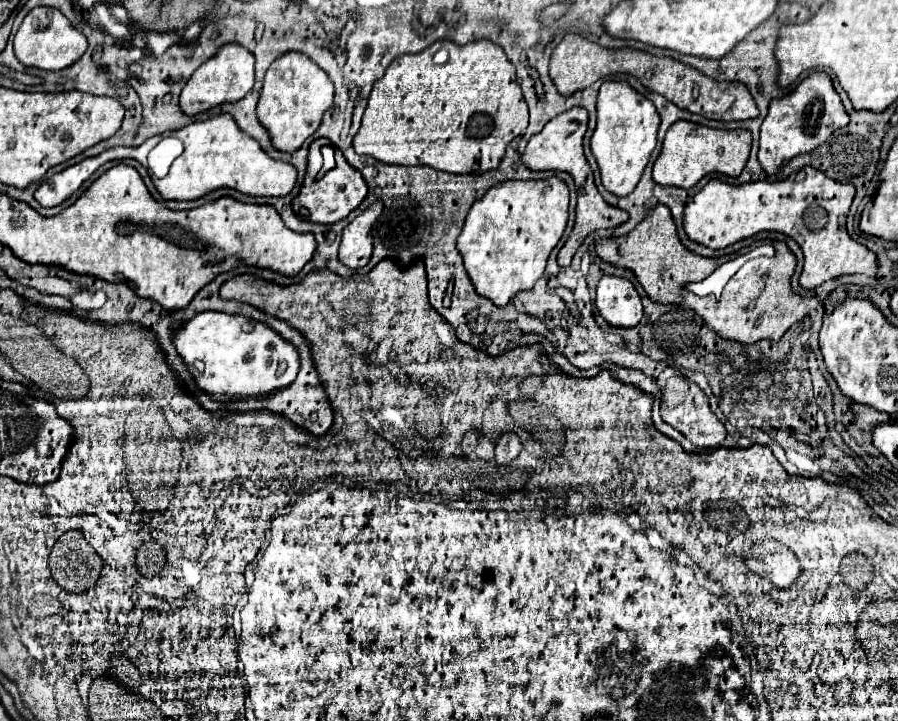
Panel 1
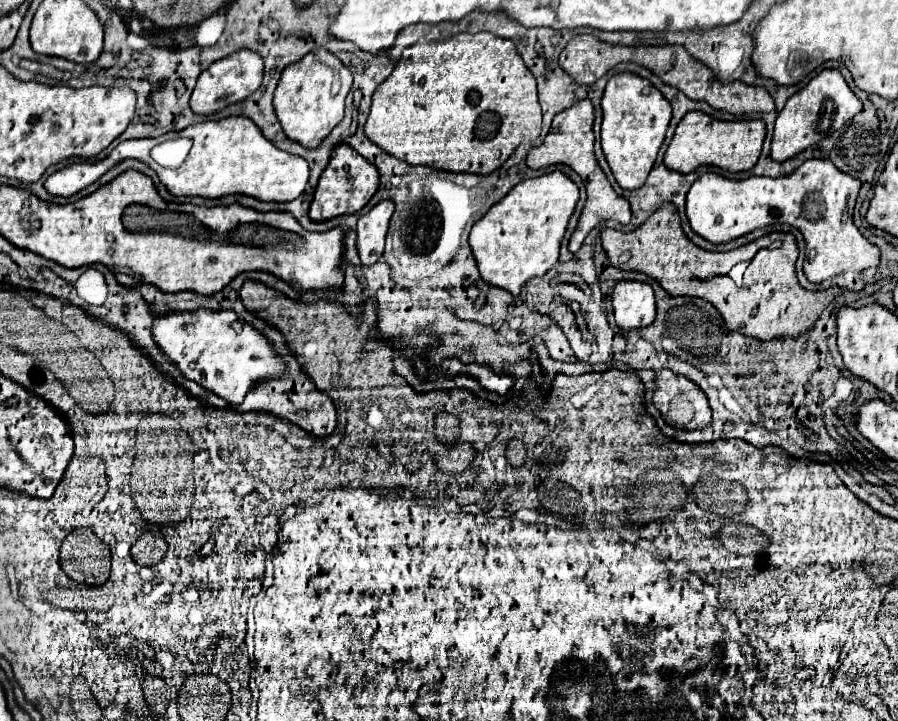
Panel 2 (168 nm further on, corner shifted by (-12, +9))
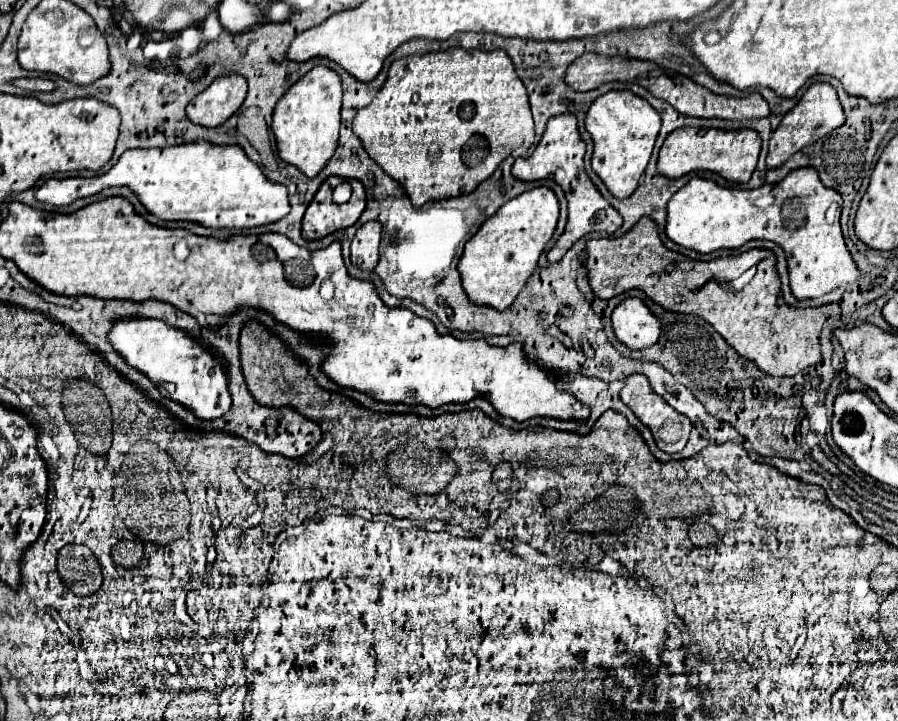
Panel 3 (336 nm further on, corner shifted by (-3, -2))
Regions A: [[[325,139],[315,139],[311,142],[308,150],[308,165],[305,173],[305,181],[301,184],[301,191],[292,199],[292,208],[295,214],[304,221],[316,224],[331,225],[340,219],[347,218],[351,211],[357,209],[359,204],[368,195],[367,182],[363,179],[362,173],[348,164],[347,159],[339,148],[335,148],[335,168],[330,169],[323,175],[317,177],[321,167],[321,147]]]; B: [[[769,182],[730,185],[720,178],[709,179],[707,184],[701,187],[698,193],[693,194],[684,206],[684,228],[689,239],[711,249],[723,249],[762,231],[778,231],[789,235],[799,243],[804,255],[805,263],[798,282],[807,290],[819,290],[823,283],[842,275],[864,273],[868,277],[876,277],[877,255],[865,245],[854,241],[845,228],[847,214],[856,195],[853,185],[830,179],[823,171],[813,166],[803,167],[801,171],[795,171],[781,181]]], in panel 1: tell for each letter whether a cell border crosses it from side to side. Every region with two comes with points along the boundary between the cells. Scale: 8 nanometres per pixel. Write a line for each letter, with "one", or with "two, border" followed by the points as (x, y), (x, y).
A: one
B: one

